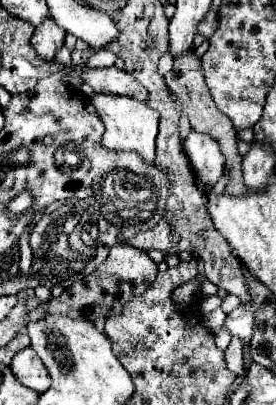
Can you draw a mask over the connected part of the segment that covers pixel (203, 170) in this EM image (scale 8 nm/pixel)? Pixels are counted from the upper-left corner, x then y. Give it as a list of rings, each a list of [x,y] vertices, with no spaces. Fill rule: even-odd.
[[[190,131],[190,135],[182,143],[184,143],[184,153],[188,155],[192,169],[198,173],[196,181],[202,187],[216,185],[216,181],[222,177],[224,161],[226,161],[218,147],[218,141],[214,141],[206,133]]]

